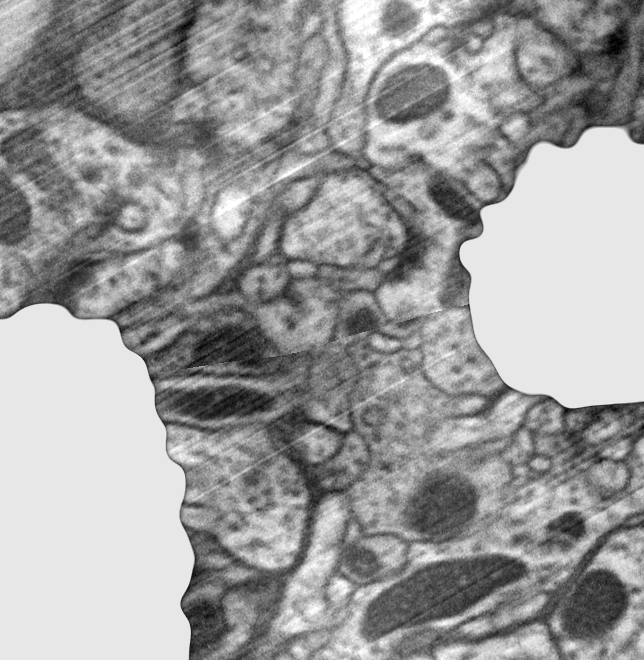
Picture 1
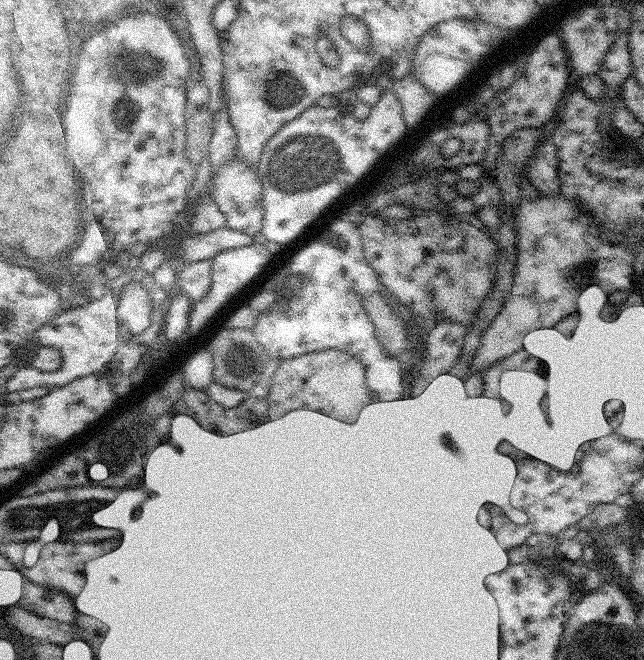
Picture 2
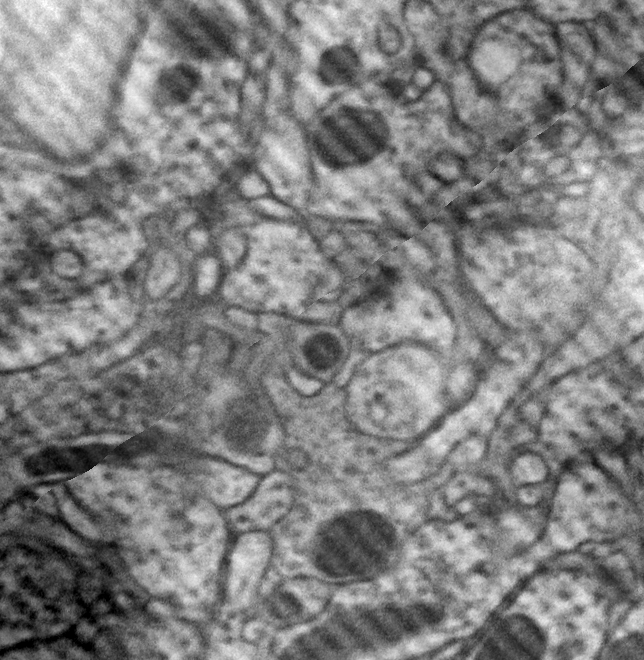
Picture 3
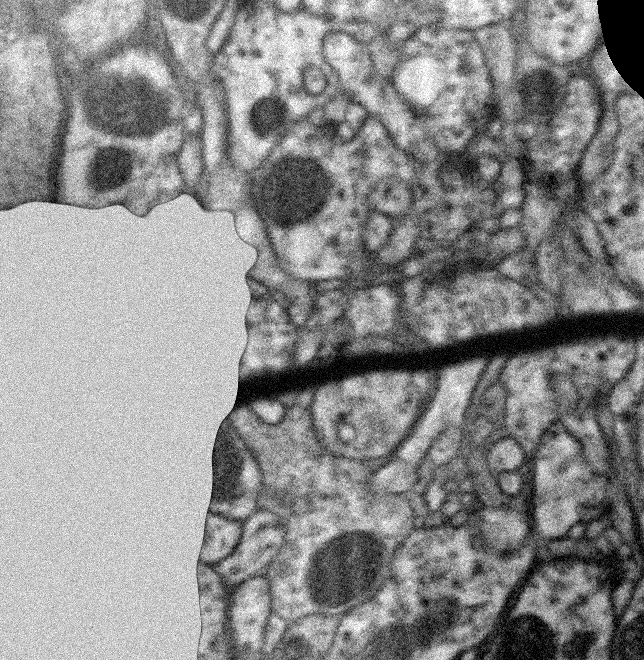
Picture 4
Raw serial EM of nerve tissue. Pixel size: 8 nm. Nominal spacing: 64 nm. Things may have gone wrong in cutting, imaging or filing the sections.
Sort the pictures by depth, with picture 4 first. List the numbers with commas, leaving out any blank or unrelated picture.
4, 3, 2, 1

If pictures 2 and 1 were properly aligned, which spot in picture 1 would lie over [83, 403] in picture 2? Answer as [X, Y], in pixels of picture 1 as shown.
[161, 266]

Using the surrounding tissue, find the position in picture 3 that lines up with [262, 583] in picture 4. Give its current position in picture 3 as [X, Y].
[266, 536]

